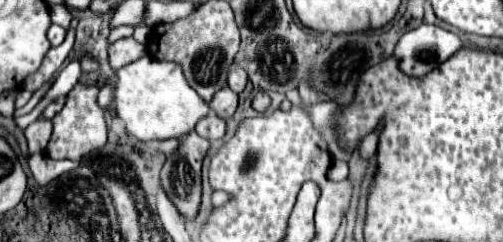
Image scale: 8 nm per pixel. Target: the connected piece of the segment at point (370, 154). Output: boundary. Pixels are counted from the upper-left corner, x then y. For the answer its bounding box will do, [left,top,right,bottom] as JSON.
[360,123,382,159]

